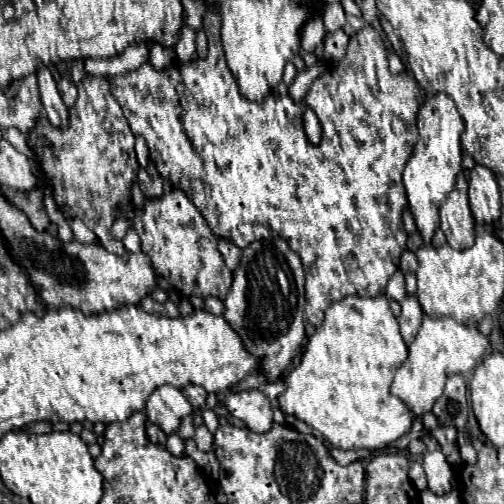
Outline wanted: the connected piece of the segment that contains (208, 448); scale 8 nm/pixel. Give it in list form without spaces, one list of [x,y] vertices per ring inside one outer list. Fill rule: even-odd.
[[[204,424],[196,428],[194,440],[196,440],[198,450],[202,450],[202,452],[212,452],[212,440],[214,440],[214,438],[212,438],[212,434],[208,432],[208,428],[206,428]]]

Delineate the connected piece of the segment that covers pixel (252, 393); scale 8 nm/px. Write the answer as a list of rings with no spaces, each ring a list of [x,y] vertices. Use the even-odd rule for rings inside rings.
[[[244,390],[244,392],[228,392],[226,408],[232,416],[240,418],[252,432],[268,432],[272,418],[272,404],[260,390]]]

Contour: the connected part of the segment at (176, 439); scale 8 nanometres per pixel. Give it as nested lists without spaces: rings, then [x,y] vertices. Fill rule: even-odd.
[[[172,434],[166,442],[166,448],[168,452],[172,452],[174,456],[182,456],[184,454],[184,440],[178,436],[178,434]]]

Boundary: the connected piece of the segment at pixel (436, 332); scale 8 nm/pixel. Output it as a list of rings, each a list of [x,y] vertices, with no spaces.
[[[424,316],[422,328],[416,334],[414,342],[408,346],[408,360],[398,368],[394,382],[390,386],[392,396],[400,398],[416,418],[430,412],[434,402],[442,396],[444,382],[450,374],[468,376],[482,360],[488,338],[482,336],[476,326],[458,324],[452,318],[430,318]]]

